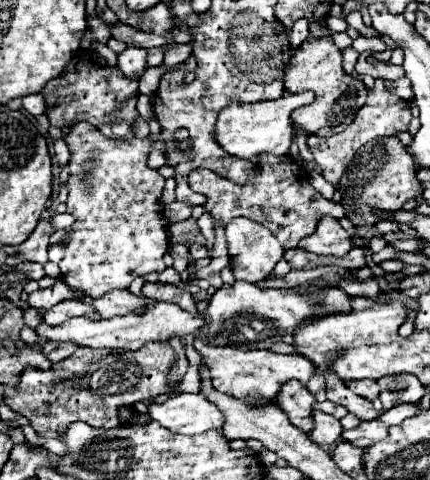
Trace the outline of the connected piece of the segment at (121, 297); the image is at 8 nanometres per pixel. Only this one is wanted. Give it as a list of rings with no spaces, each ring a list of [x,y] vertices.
[[[110,290],[110,294],[104,294],[102,298],[92,300],[94,310],[98,310],[100,318],[114,318],[130,314],[138,308],[148,308],[152,300],[138,298],[130,290]]]

